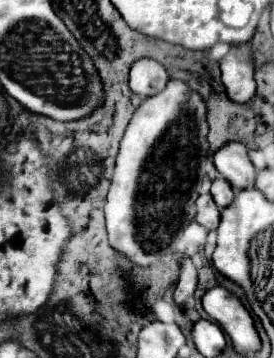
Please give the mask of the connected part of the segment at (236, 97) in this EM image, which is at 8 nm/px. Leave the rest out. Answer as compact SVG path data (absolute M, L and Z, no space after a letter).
M250 43L234 45L230 53L220 61L222 83L228 89L228 97L234 103L248 103L256 93L256 81L252 71Z

